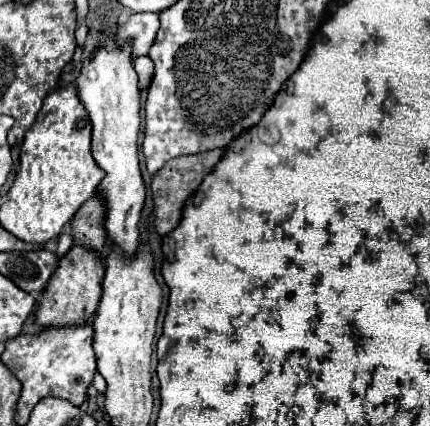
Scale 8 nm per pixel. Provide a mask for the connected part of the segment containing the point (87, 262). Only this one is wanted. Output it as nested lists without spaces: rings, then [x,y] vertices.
[[[73,245],[57,265],[57,271],[49,279],[43,299],[37,307],[37,323],[43,327],[63,327],[71,323],[83,323],[89,321],[99,305],[99,299],[103,295],[101,283],[105,277],[105,261],[97,251],[91,251],[85,245]]]

